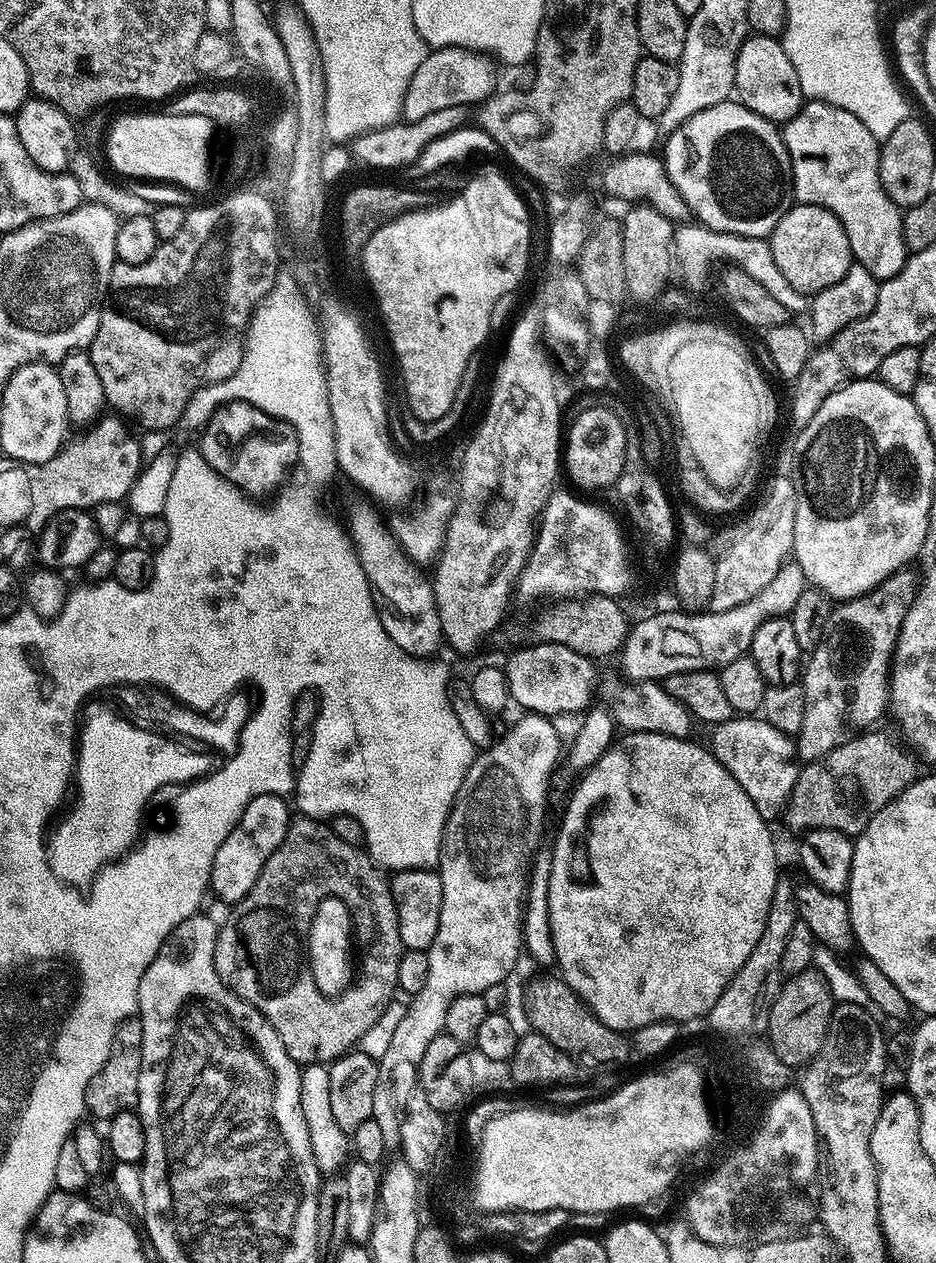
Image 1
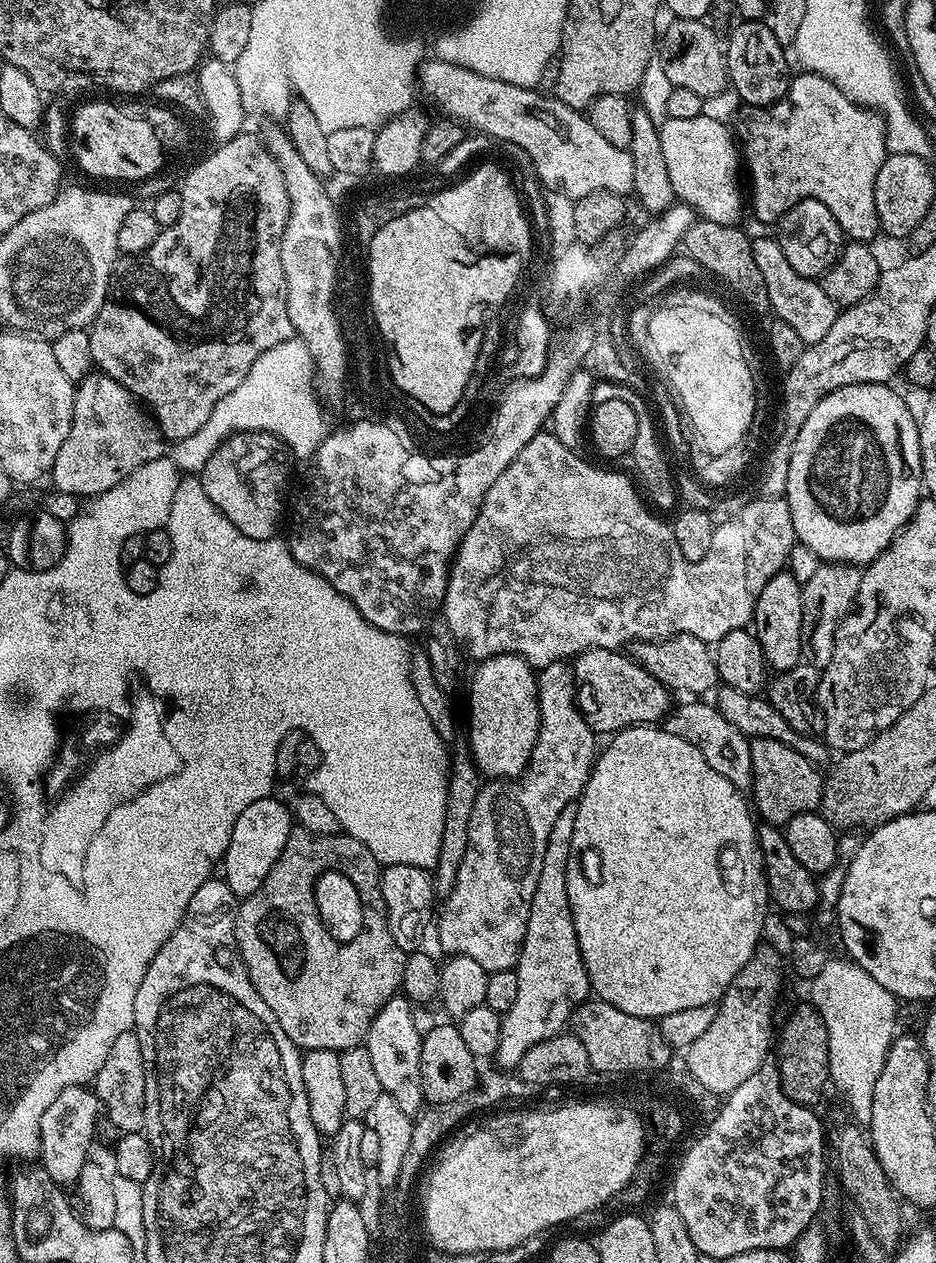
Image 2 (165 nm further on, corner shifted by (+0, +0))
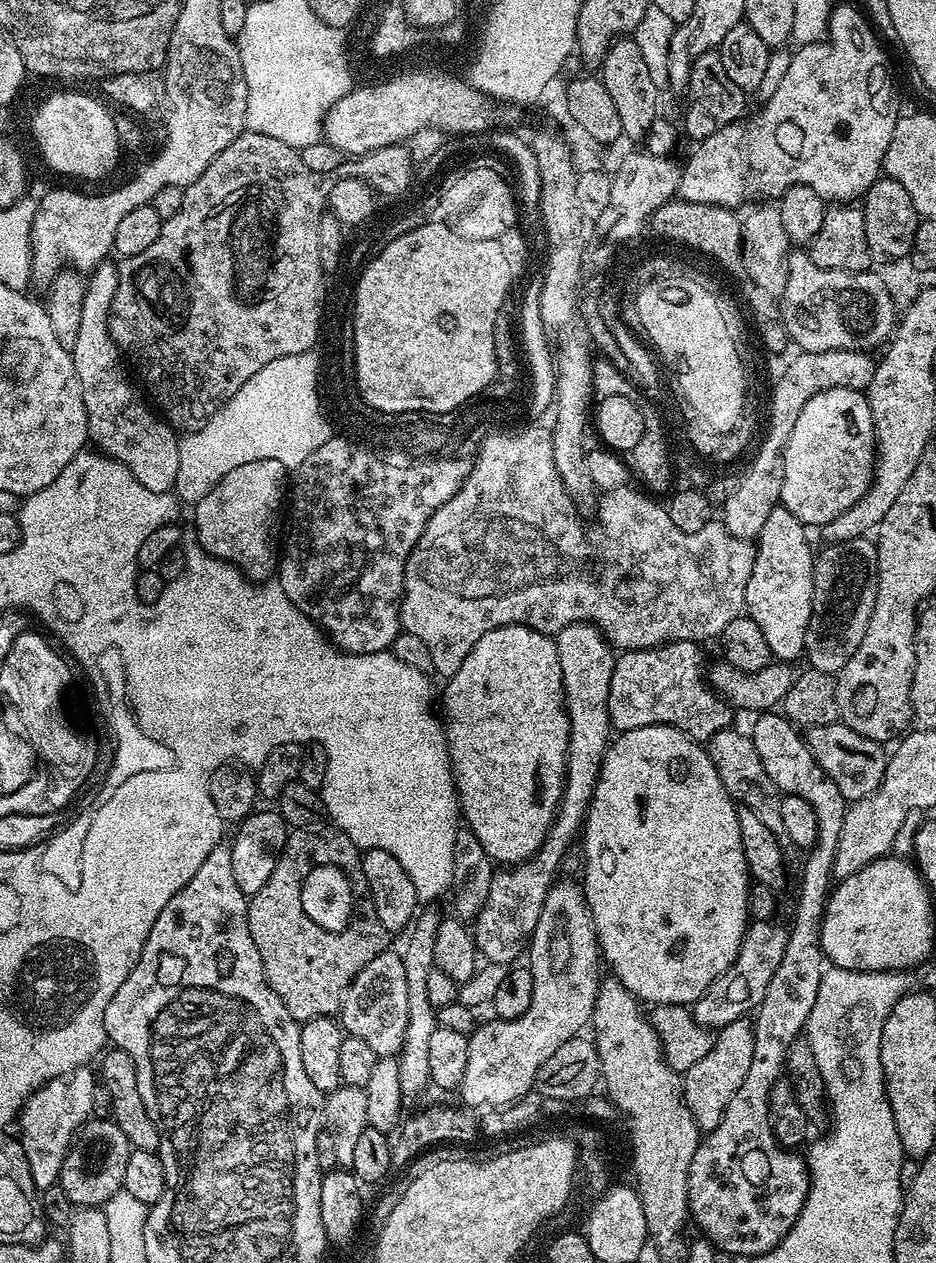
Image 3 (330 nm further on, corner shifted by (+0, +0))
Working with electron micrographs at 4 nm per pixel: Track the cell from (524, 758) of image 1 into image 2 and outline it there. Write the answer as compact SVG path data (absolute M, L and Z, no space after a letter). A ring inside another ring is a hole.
M560 708L560 716L556 716L556 712L548 712L548 728L540 728L532 757L518 778L492 778L481 783L480 792L474 798L474 810L470 813L466 854L462 858L462 866L458 866L452 893L443 901L444 909L441 912L439 909L438 923L434 928L441 950L448 952L444 954L449 957L474 958L474 962L488 972L515 969L526 934L534 886L538 886L538 874L542 871L550 826L554 826L554 818L558 818L558 814L584 791L584 784L598 755L597 733L580 732L580 728L576 728L581 721L576 720L579 711L579 708L575 712L568 708L568 712L564 712L564 708Z

